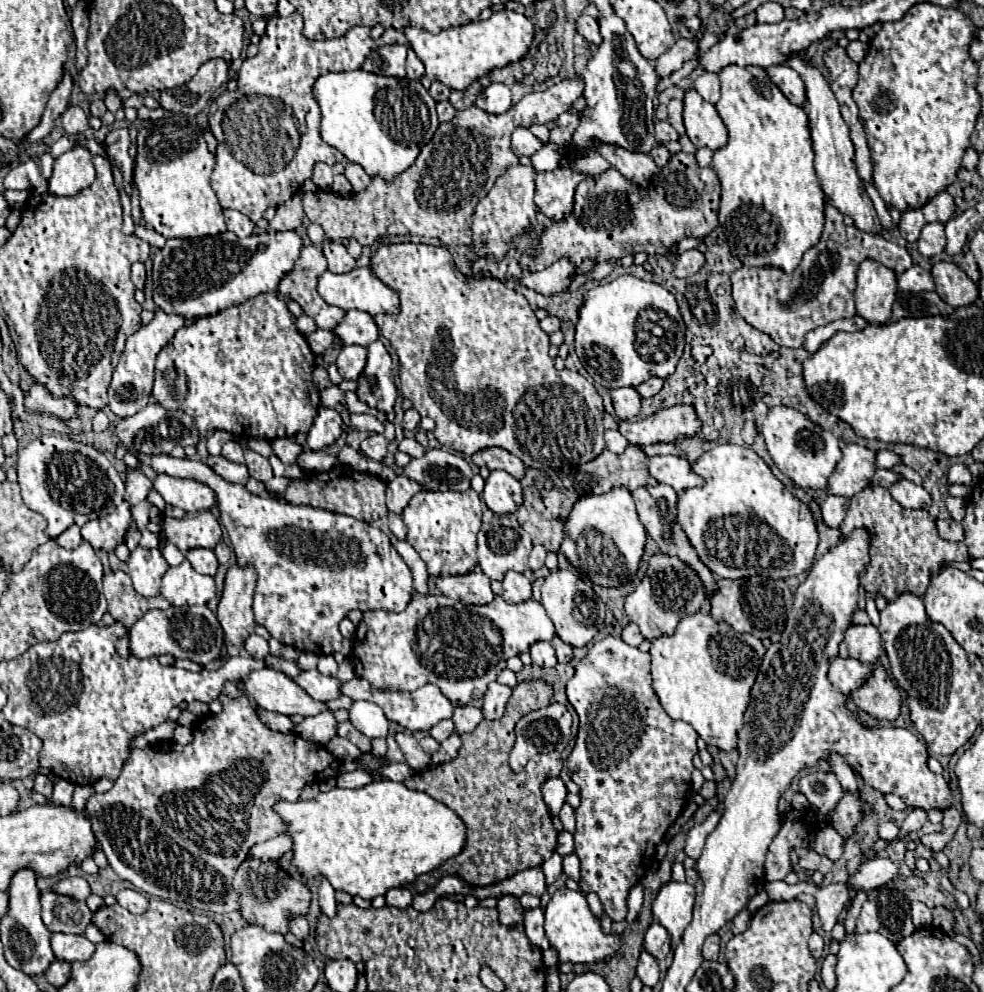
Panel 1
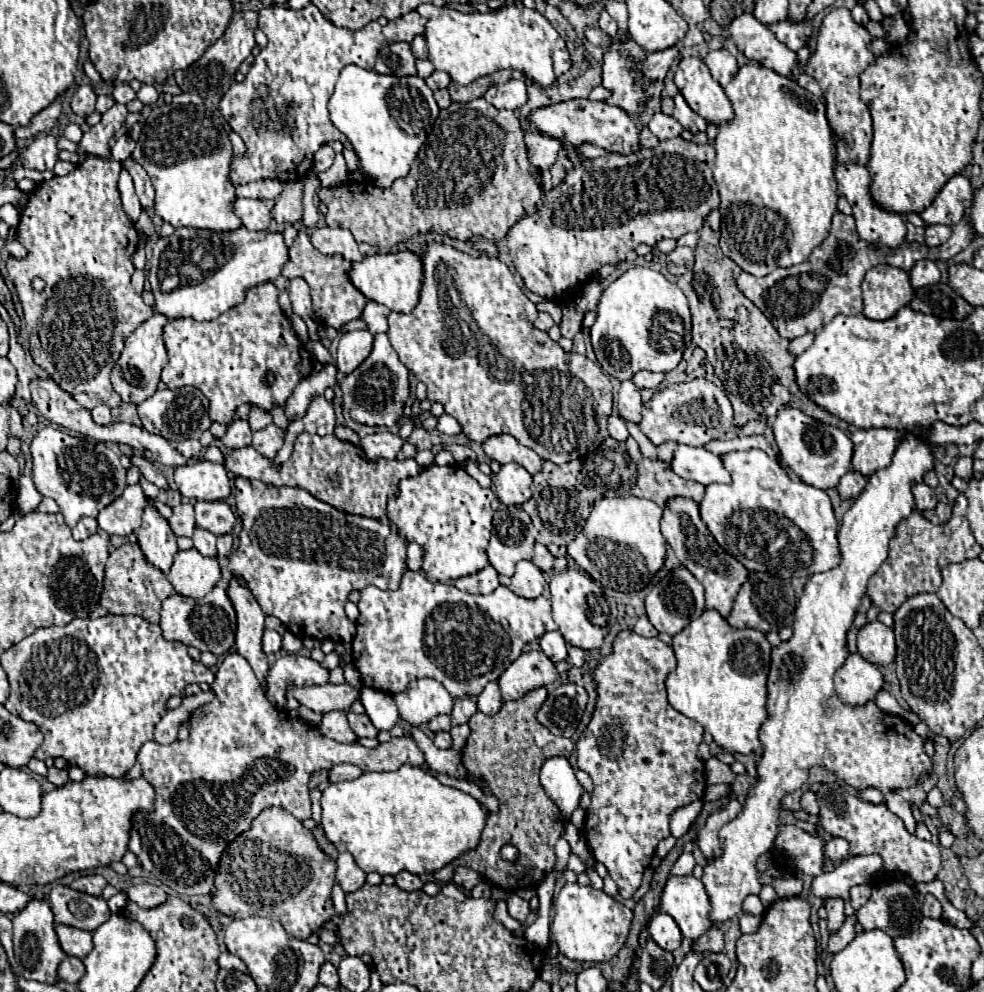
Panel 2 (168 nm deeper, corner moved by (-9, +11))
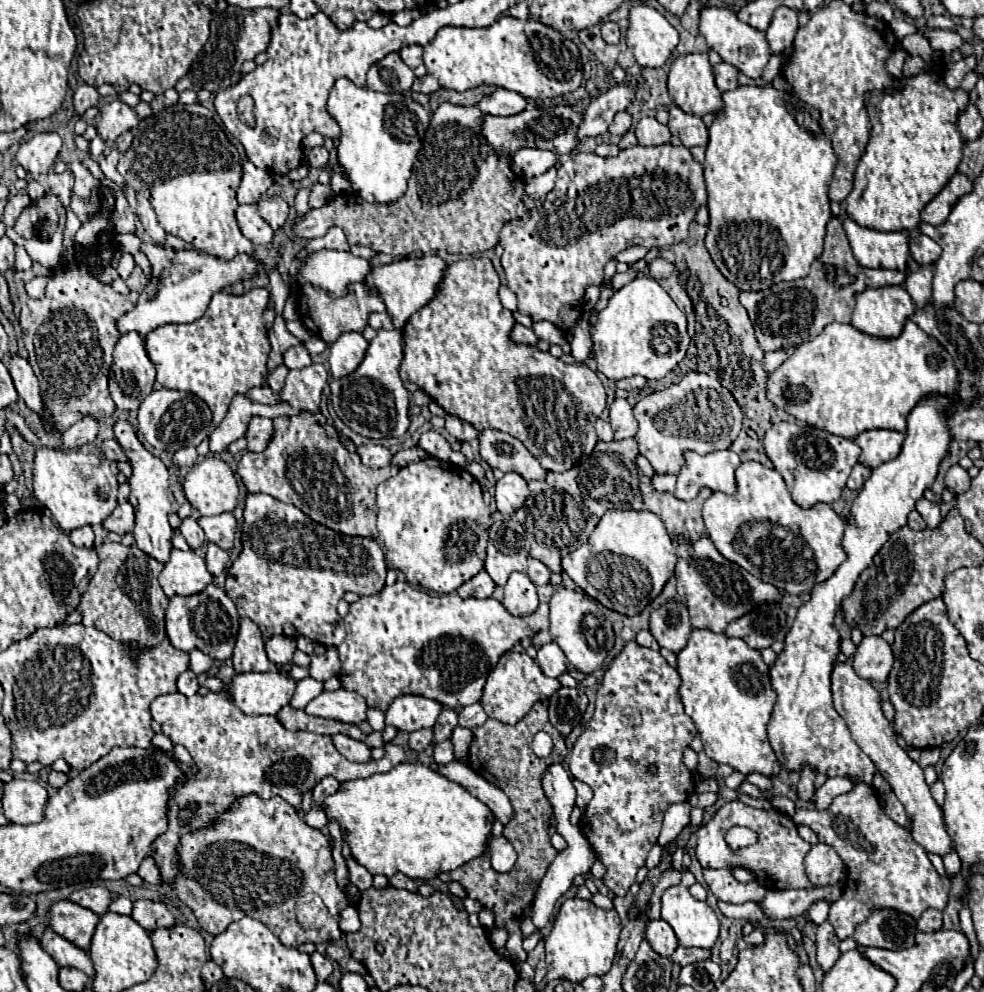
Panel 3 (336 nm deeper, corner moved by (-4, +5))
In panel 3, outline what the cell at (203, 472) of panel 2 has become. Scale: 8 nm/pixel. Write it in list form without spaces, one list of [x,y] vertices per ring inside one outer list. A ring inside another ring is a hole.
[[[215,456],[191,468],[183,480],[183,490],[201,516],[233,512],[239,502],[239,484],[233,470]]]

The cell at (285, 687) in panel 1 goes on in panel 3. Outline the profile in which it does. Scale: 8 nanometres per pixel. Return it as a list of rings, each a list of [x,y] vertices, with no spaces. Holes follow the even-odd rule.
[[[339,688],[335,692],[321,692],[317,698],[313,698],[307,708],[311,716],[331,718],[347,724],[359,724],[367,720],[367,704],[365,698],[361,698],[357,692],[349,692],[345,688]]]

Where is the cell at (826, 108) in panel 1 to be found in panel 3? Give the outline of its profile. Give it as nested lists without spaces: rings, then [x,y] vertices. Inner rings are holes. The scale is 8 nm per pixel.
[[[843,216],[843,228],[861,266],[901,270],[901,266],[909,262],[909,240],[903,232],[879,232],[861,228],[849,216]]]

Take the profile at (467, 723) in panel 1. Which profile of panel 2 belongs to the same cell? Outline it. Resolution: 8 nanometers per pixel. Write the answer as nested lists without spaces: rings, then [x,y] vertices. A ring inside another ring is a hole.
[[[460,698],[456,700],[452,710],[452,724],[466,724],[476,712],[478,712],[478,706],[472,698]]]

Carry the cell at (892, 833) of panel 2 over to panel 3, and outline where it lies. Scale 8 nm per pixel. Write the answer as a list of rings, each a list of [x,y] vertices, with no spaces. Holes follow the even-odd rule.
[[[853,782],[853,790],[837,796],[825,812],[797,810],[795,824],[809,826],[821,842],[829,844],[841,856],[847,866],[843,894],[831,904],[829,912],[829,922],[839,940],[853,936],[855,928],[877,908],[893,908],[913,916],[915,920],[929,908],[945,910],[951,888],[949,878],[939,876],[927,858],[927,852],[903,826],[883,812],[873,786]]]

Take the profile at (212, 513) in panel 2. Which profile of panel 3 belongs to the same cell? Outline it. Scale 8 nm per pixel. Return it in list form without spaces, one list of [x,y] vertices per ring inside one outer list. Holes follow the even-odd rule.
[[[223,512],[223,514],[217,514],[217,516],[201,516],[199,526],[203,528],[205,538],[209,542],[217,544],[219,548],[223,548],[227,552],[233,548],[237,520],[231,512]]]

